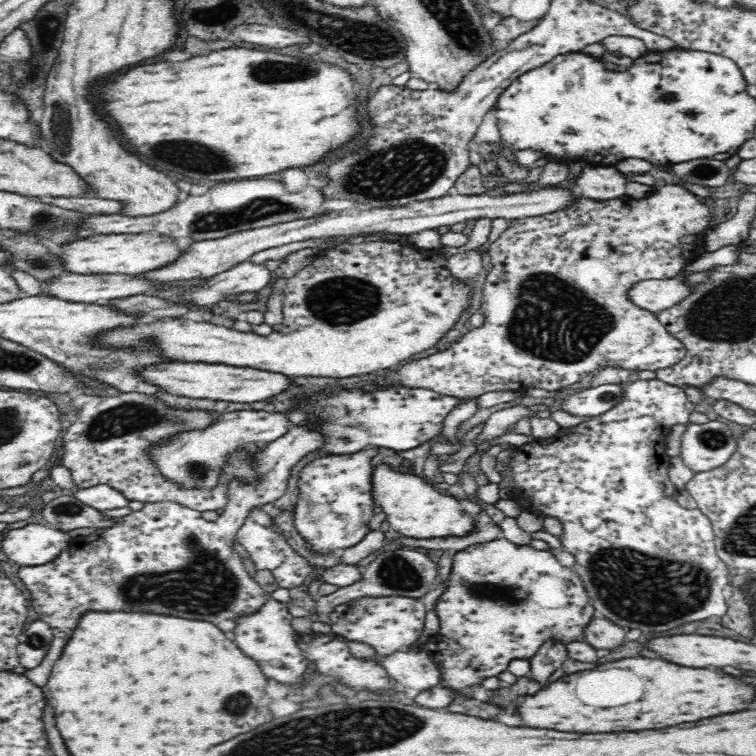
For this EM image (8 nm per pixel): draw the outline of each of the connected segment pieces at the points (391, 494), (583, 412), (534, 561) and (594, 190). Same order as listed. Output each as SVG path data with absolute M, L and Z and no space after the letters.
M388 464L372 467L372 497L374 497L375 506L379 506L382 509L381 512L386 515L390 527L399 532L401 536L428 539L440 538L440 536L464 536L475 530L474 516L462 509L458 498L452 494L440 493L438 486L429 483L425 477L399 471Z
M602 384L572 394L564 402L564 411L574 416L592 416L605 414L624 400L623 384Z
M503 537L490 542L473 544L472 546L468 546L468 548L464 548L464 550L459 550L453 555L452 560L448 587L435 606L436 614L440 619L440 630L436 636L430 637L420 647L421 650L426 651L437 662L438 669L442 673L442 678L446 680L446 687L458 693L462 688L466 688L466 686L480 684L481 679L486 678L486 676L498 676L500 672L507 670L510 660L514 660L514 658L532 658L546 640L574 642L574 640L579 639L580 642L583 641L584 628L588 626L588 622L590 622L590 618L594 614L594 605L590 602L588 593L586 593L580 577L573 571L573 567L563 566L551 550L537 550L530 544L518 545Z
M585 165L573 188L578 191L580 197L605 203L625 196L626 183L624 174L613 165L607 167Z

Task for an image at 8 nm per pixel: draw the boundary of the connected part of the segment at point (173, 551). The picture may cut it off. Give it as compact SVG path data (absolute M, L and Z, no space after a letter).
M295 426L289 432L259 446L251 451L246 462L253 466L256 480L243 480L239 476L226 482L224 496L228 499L226 506L219 512L216 520L205 520L199 511L194 511L177 502L146 502L140 510L123 516L121 523L114 528L92 533L89 536L71 538L65 550L62 550L54 560L38 566L22 566L17 568L17 575L30 590L31 603L38 619L49 624L52 629L52 642L44 660L38 668L27 670L25 675L36 685L44 686L48 682L52 664L60 658L66 642L72 636L72 630L78 626L78 618L86 610L126 610L126 612L156 612L192 620L208 620L216 624L222 632L234 630L236 618L242 614L256 612L270 594L265 592L253 579L249 566L244 566L245 560L234 549L232 540L238 538L238 530L243 526L251 510L268 502L278 500L286 494L288 478L295 464L309 452L322 446L322 435L311 432L303 426Z

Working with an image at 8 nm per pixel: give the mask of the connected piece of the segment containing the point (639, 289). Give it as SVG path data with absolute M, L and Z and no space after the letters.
M695 272L681 274L664 280L641 280L629 288L629 299L637 308L646 309L650 312L672 308L675 304L680 304L687 296L690 296L699 285L688 283L689 276Z

